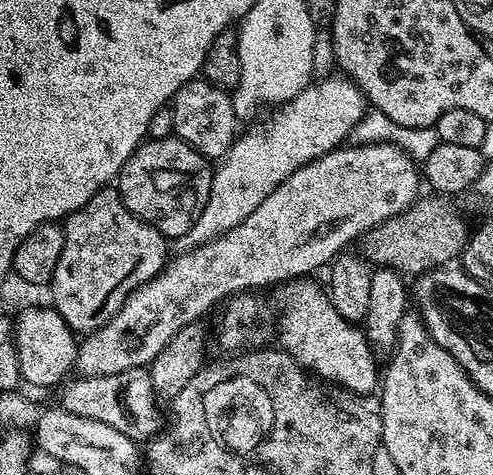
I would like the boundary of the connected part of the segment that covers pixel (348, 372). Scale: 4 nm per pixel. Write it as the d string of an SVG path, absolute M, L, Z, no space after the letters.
M322 291L299 292L288 302L287 308L288 312L279 320L279 332L283 335L282 351L328 385L342 386L352 394L371 394L376 391L377 358L366 335L343 319Z

